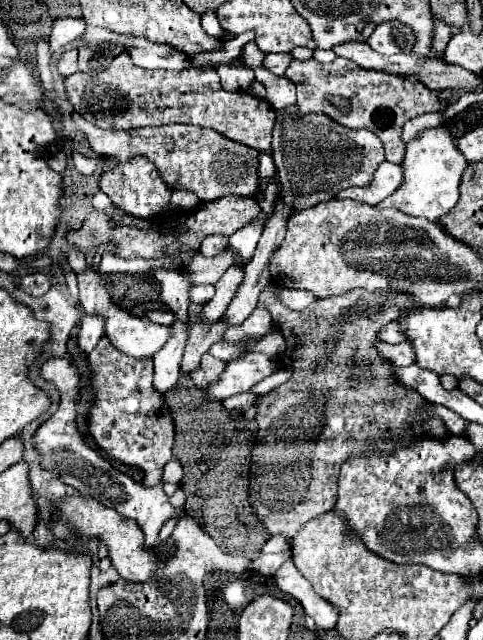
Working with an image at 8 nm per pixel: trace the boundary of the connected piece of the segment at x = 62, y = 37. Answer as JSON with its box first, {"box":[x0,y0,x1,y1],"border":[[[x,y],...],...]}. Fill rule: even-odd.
{"box":[49,17,85,51],"border":[[[73,17],[57,19],[53,23],[53,31],[51,31],[51,39],[49,39],[49,49],[57,51],[59,47],[65,47],[67,43],[73,43],[83,33],[85,33],[85,21],[83,19],[73,19]]]}

